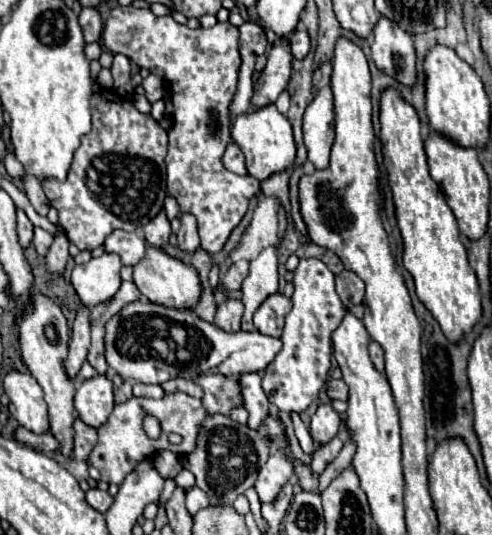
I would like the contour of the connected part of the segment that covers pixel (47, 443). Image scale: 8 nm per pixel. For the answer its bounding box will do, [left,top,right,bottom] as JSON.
[16,427,60,455]

